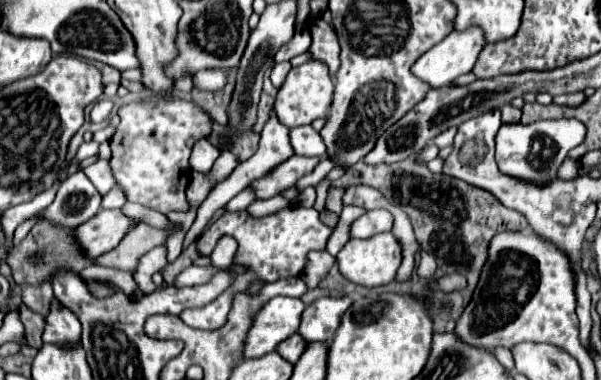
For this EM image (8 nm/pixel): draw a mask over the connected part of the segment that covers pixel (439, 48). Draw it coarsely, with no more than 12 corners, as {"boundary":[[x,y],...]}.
{"boundary":[[476,26],[448,34],[412,72],[430,88],[452,84],[482,52]]}

